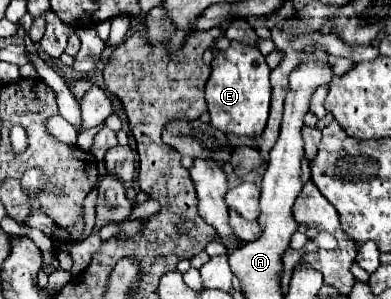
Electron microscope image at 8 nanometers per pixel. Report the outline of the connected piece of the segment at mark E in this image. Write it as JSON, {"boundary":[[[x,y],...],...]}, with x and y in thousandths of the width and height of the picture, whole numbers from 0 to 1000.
{"boundary":[[[596,134],[581,167],[550,181],[540,234],[545,241],[524,288],[524,334],[535,355],[540,415],[581,448],[647,455],[647,462],[668,455],[688,388],[693,281],[688,281],[688,221],[662,161]]]}

